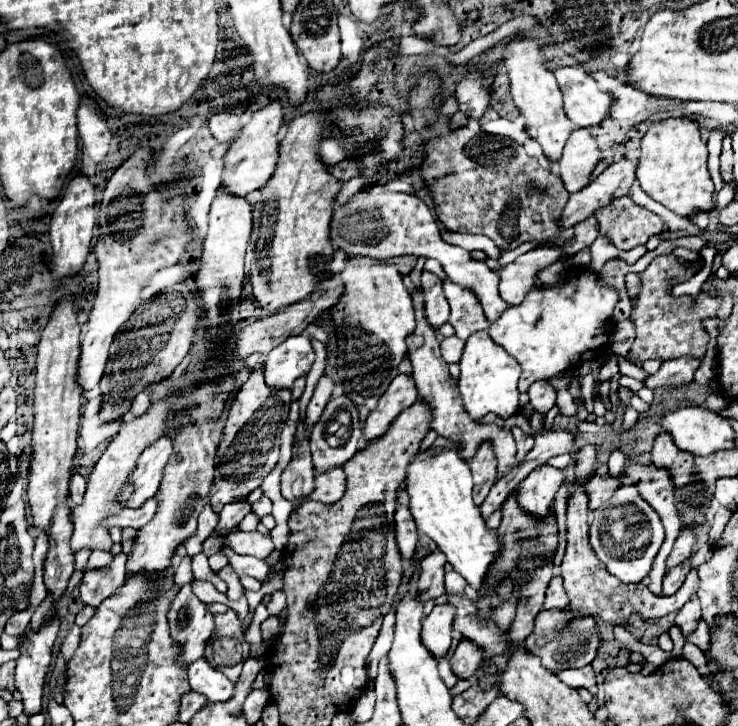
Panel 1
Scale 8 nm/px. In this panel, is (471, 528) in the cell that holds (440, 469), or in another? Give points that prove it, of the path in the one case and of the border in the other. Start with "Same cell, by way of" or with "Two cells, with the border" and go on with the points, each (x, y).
Same cell, by way of (450, 499)

